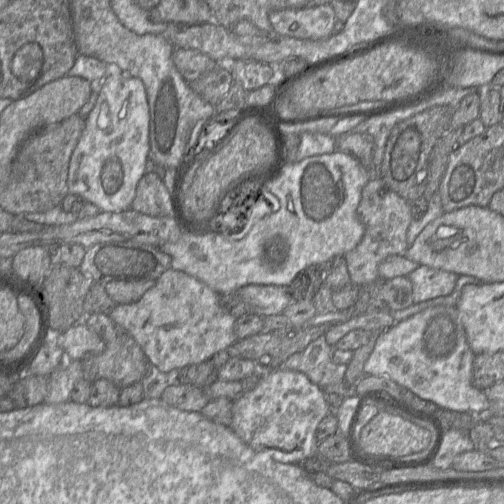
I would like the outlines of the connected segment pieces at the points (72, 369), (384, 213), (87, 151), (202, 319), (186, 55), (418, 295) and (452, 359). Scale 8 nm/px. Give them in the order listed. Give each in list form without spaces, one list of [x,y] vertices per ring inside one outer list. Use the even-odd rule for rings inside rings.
[[[63,352],[62,361],[48,376],[48,394],[44,400],[47,404],[59,404],[70,400],[75,384],[83,379],[83,364]]]
[[[371,178],[363,187],[356,212],[364,225],[364,234],[360,243],[346,253],[344,259],[350,282],[360,287],[379,279],[378,266],[384,259],[392,255],[404,256],[408,248],[407,230],[411,215],[408,202],[386,189],[376,178]]]
[[[111,67],[111,72],[98,86],[97,102],[85,120],[85,128],[71,155],[67,187],[70,194],[95,204],[102,212],[131,209],[138,182],[145,174],[150,152],[149,104],[145,85],[140,78]]]
[[[172,268],[165,271],[157,279],[155,286],[149,289],[139,301],[116,305],[109,316],[134,338],[150,364],[160,372],[179,370],[210,360],[217,352],[226,350],[237,341],[234,332],[236,319],[220,305],[220,294],[197,278]]]
[[[175,48],[172,60],[179,73],[188,83],[211,71],[218,64],[206,54],[186,48]]]
[[[419,265],[408,277],[412,283],[413,301],[420,303],[452,293],[459,276],[449,271]]]
[[[437,305],[378,332],[363,371],[364,375],[388,377],[442,409],[485,417],[490,414],[490,403],[485,390],[472,383],[474,358],[456,307]]]

